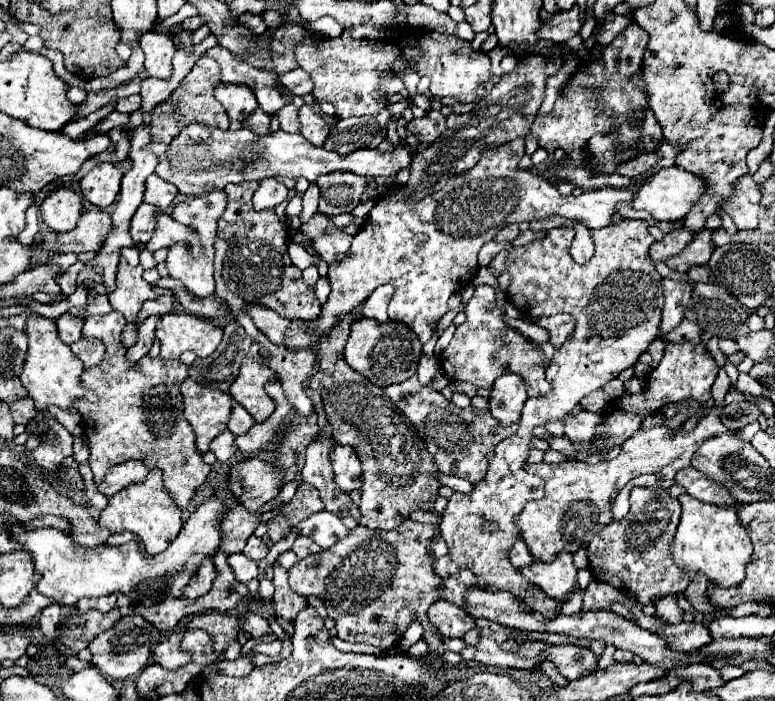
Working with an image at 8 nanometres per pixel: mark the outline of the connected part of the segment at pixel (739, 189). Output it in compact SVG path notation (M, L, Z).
M751 174L733 184L733 196L721 202L721 210L733 218L739 230L753 230L759 224L759 186Z

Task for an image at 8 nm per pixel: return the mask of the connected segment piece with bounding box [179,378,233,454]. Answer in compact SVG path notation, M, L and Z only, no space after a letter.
M191 378L183 380L179 390L183 394L183 416L195 432L195 448L203 454L211 440L227 428L233 400L225 392L199 386Z

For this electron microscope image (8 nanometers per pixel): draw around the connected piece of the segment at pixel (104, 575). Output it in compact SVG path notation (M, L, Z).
M225 482L205 504L201 504L189 516L183 530L169 544L169 548L155 558L143 556L135 542L127 542L123 546L103 544L97 548L83 548L57 528L37 528L27 532L21 526L11 526L9 532L17 542L23 544L23 550L33 552L35 556L35 570L41 574L37 592L51 598L59 606L75 606L81 598L101 598L115 592L125 594L131 600L179 598L183 586L187 586L187 582L193 578L199 562L203 562L203 558L211 558L219 548L219 516L223 502L229 498L233 498L233 494Z

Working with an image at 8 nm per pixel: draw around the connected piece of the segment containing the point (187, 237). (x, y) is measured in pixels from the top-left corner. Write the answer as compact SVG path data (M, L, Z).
M161 212L161 214L155 216L155 230L153 230L151 240L145 244L145 248L155 252L159 248L169 248L171 242L179 242L179 240L183 240L191 246L191 254L195 254L195 256L203 254L197 234L191 228L175 222L171 216Z

